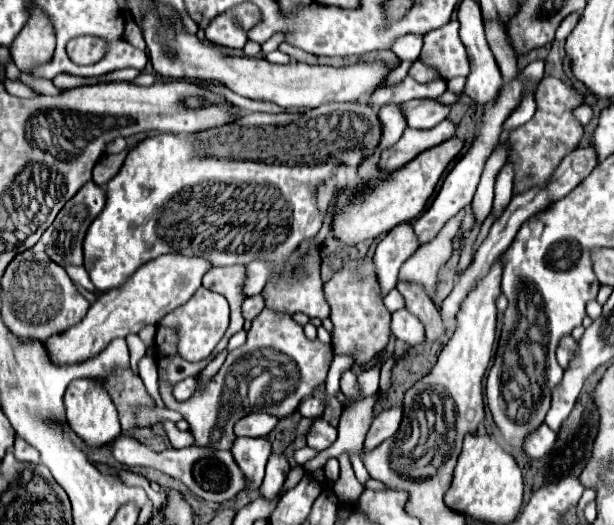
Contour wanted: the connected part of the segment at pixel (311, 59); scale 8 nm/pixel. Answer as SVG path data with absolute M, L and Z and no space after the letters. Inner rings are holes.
M282 42L278 50L286 52L286 54L288 54L292 60L296 60L296 62L316 64L316 60L322 60L322 56L314 56L314 54L310 54L310 52L304 52L304 50L300 50L300 48L296 48L296 46L292 46L292 44L288 44L288 42Z

